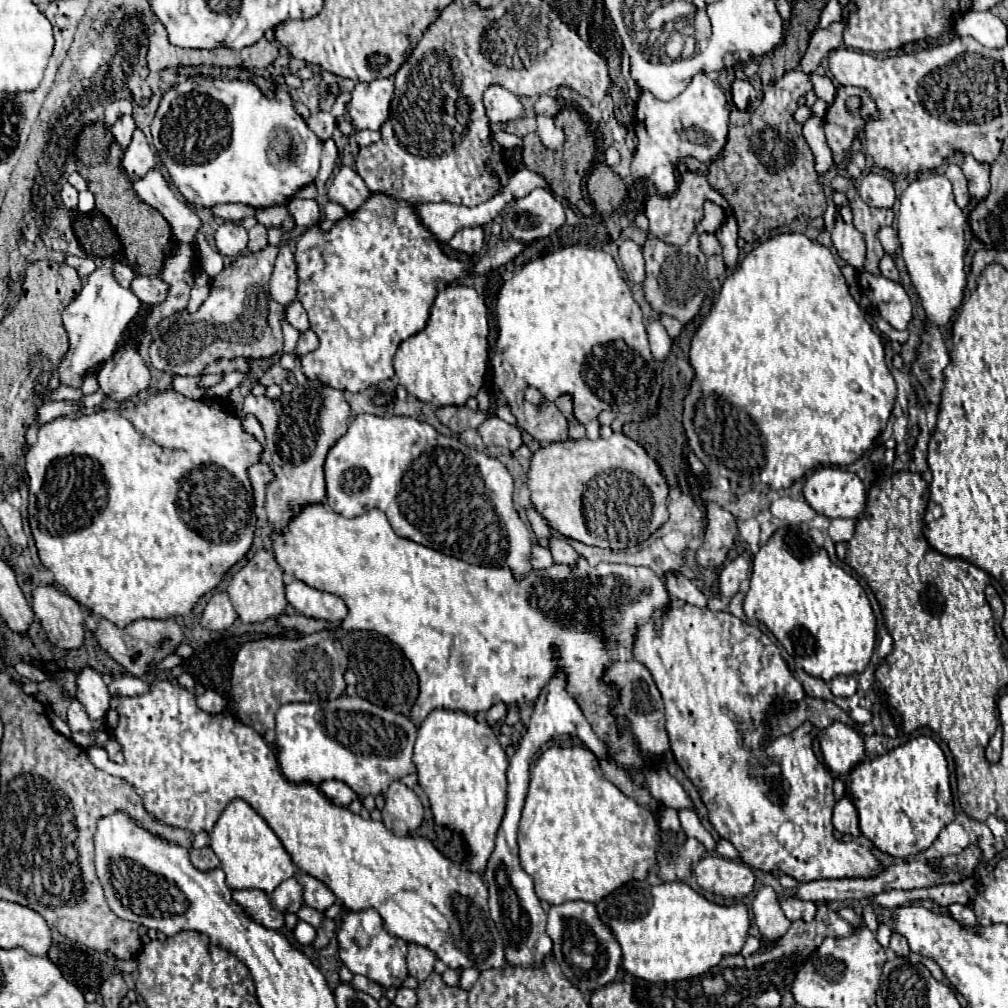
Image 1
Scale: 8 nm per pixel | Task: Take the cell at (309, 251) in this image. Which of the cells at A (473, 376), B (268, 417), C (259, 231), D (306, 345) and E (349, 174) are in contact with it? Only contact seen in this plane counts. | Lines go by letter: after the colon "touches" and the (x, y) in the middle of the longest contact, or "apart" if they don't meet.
A: touches (417, 331)
B: touches (336, 387)
C: apart
D: touches (318, 344)
E: touches (361, 205)

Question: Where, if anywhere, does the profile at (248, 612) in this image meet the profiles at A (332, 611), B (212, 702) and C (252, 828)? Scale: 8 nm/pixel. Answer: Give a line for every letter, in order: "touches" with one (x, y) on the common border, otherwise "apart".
A: touches (285, 593)
B: apart
C: apart

